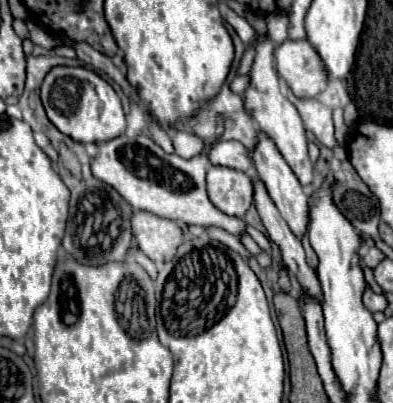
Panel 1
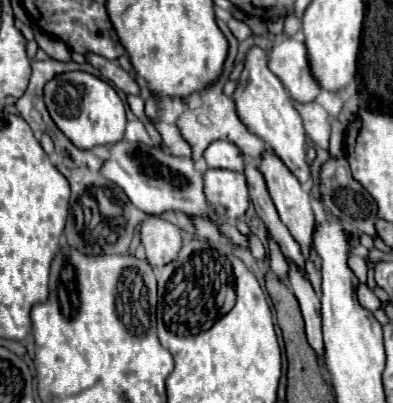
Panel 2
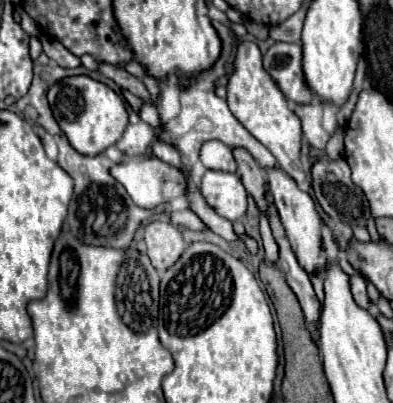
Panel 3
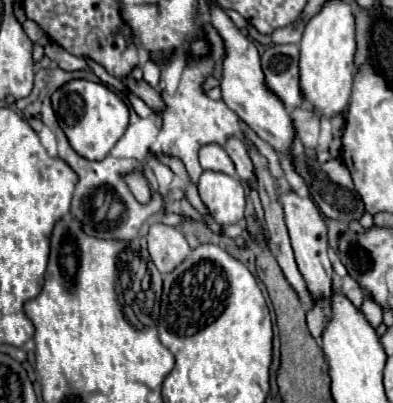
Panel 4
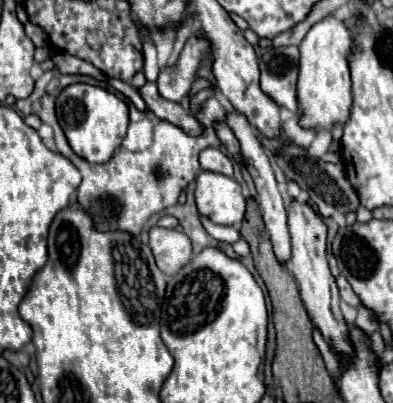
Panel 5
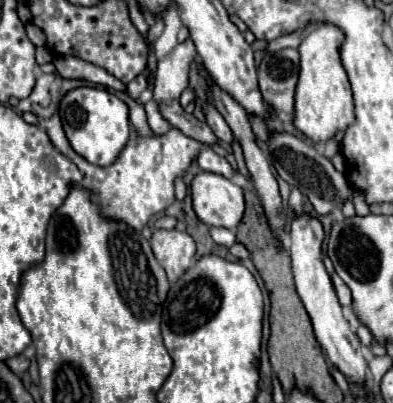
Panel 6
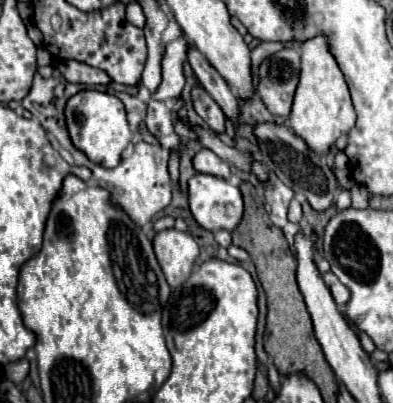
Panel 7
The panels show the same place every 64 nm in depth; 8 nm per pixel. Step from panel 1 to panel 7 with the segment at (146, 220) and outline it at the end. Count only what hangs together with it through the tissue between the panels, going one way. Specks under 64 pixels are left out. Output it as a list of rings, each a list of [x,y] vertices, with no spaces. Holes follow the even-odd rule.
[[[174,228],[162,230],[152,240],[156,258],[166,274],[166,280],[172,288],[180,286],[198,258],[198,244],[188,232],[178,232]]]

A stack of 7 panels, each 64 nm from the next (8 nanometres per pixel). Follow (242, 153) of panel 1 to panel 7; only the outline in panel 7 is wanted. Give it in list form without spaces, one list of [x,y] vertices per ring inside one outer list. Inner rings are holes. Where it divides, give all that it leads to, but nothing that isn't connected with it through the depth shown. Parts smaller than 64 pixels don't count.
[[[202,148],[196,156],[194,156],[194,168],[196,172],[204,172],[204,174],[212,174],[212,176],[220,176],[224,180],[230,178],[230,166],[228,162],[224,162],[222,158],[218,158],[212,150]]]

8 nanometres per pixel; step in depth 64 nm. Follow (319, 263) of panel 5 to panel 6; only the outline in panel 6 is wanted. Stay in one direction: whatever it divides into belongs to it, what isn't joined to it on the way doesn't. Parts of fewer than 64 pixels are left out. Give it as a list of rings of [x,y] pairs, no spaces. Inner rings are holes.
[[[302,212],[302,214],[294,214],[292,218],[292,228],[290,228],[290,258],[292,258],[292,272],[294,272],[294,280],[296,280],[296,290],[298,296],[312,320],[316,338],[320,342],[320,346],[324,348],[328,360],[342,370],[342,374],[350,380],[350,382],[366,382],[366,360],[362,356],[362,344],[356,336],[356,332],[352,332],[350,324],[346,322],[346,318],[342,316],[342,304],[336,296],[336,290],[332,288],[332,280],[330,274],[324,268],[322,262],[322,242],[324,242],[324,228],[320,224],[320,220],[316,220],[314,216]]]

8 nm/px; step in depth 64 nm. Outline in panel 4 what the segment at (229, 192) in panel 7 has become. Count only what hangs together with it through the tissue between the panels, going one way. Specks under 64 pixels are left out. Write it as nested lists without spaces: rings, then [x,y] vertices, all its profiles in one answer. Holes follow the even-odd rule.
[[[206,170],[198,182],[200,198],[220,224],[236,224],[244,218],[246,192],[238,178]]]

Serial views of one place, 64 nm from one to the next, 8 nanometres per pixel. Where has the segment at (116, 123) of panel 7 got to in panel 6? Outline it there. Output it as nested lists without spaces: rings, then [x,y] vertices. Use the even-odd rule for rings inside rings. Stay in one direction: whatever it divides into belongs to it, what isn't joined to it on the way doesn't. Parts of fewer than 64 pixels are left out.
[[[80,86],[66,92],[60,100],[60,118],[70,146],[96,166],[110,166],[128,142],[128,106],[108,90]]]

